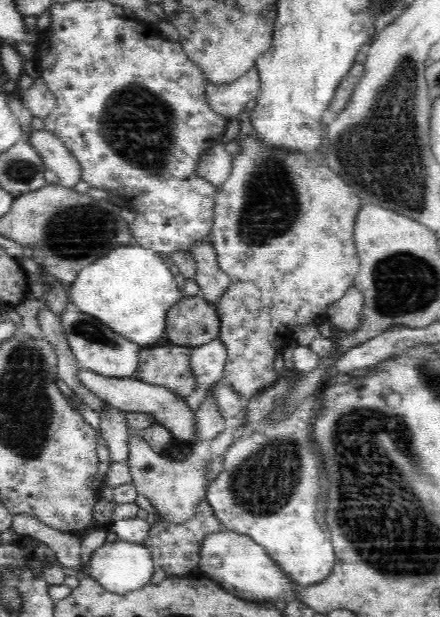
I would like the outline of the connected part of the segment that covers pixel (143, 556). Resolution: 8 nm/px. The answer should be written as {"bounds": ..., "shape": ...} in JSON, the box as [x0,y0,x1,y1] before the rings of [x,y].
{"bounds":[87,541,154,594],"shape":[[[116,541],[105,543],[95,550],[88,562],[87,573],[109,592],[127,594],[133,589],[143,588],[154,573],[154,563],[151,552],[143,545],[131,541]]]}

